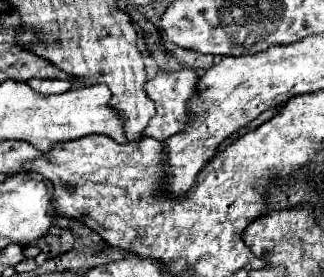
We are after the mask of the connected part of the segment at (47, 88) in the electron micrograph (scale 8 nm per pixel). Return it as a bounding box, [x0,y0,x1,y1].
[28,79,72,95]

